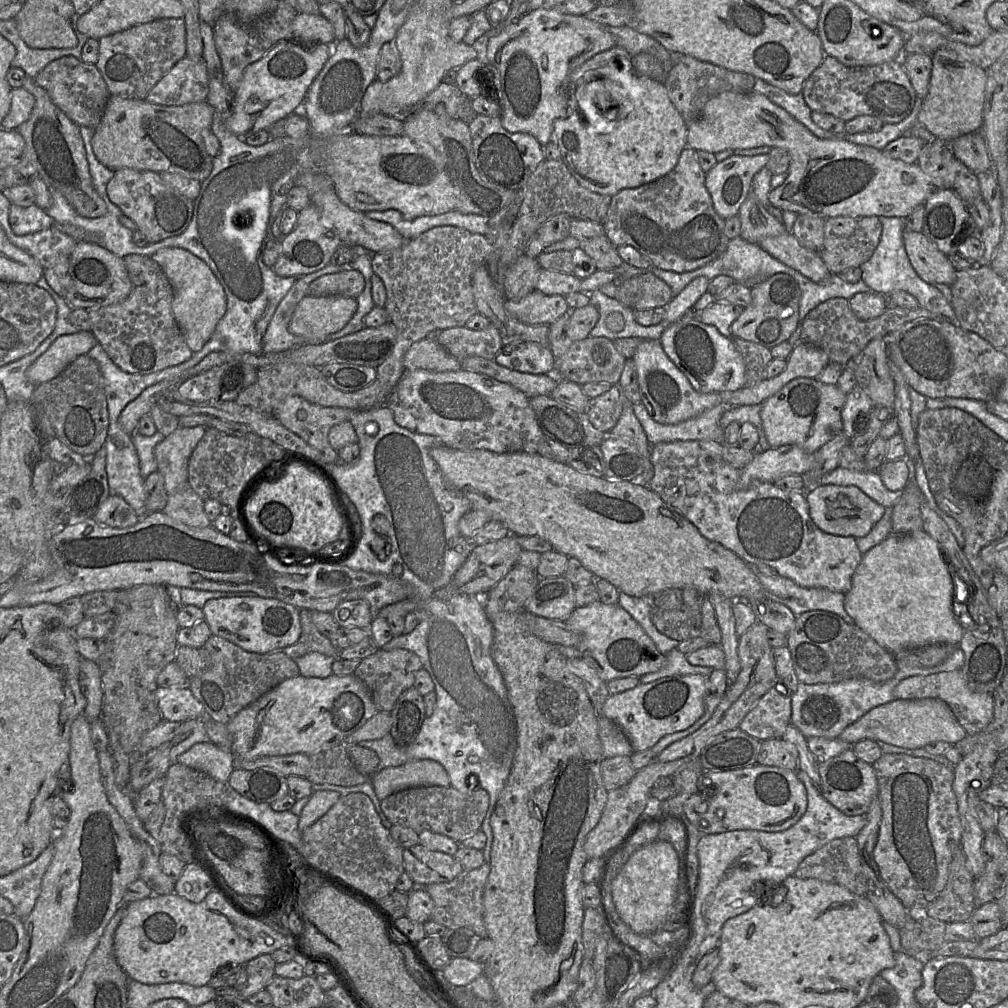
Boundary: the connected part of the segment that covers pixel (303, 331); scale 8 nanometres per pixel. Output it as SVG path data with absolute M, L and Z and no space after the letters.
M305 295L295 307L289 323L289 331L305 339L305 344L321 344L327 337L341 330L357 310L354 298L343 296L310 296Z

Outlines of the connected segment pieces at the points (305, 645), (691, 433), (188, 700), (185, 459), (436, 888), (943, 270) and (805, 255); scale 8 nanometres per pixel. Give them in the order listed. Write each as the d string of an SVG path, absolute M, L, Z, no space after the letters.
M299 609L301 635L295 644L283 649L284 653L292 660L311 652L338 658L339 650L318 631L312 622L311 613L311 610Z
M639 402L633 404L633 412L640 422L651 446L661 442L712 440L724 444L724 432L720 419L728 406L717 405L700 415L677 424L661 424Z
M158 686L156 697L163 721L185 722L205 717L203 705L194 697L188 686Z
M178 427L154 448L158 471L164 477L168 495L188 487L189 458L206 428Z
M490 864L472 870L464 870L453 880L446 883L432 883L426 886L426 892L433 901L433 911L430 920L445 926L446 928L466 927L471 929L481 939L489 938L483 920L483 892Z
M905 228L903 242L909 260L921 279L932 285L950 286L956 279L957 270L937 246L923 232Z
M792 232L765 237L759 242L759 246L813 282L822 282L832 274L822 260L820 253L801 245Z

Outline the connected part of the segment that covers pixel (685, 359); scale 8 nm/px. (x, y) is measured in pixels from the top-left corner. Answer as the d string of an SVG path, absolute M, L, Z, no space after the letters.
M680 318L659 339L665 353L700 393L732 392L745 387L745 363L731 337L723 336L715 326L693 318Z

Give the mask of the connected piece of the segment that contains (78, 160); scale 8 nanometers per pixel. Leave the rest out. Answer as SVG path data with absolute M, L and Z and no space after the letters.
M26 75L23 88L34 96L35 104L29 119L16 129L25 142L21 158L30 162L48 187L56 188L79 215L86 218L105 215L106 203L93 186L79 126L51 101L34 78Z

